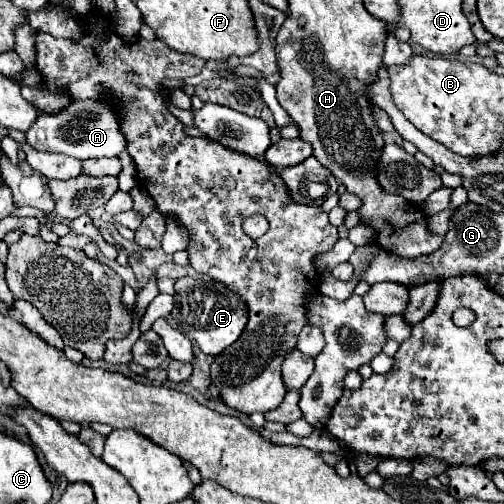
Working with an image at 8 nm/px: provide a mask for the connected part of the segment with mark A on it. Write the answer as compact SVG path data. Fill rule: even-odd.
M103 94L99 98L73 100L67 110L57 114L39 112L35 126L27 132L27 142L41 152L63 152L81 160L89 158L113 158L119 156L127 148L127 138L121 130L119 112L115 108L115 100L111 94Z

